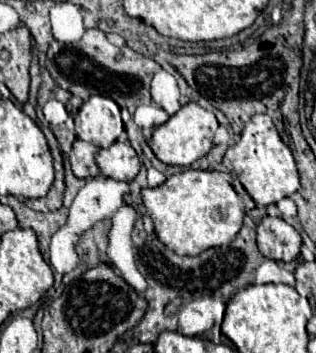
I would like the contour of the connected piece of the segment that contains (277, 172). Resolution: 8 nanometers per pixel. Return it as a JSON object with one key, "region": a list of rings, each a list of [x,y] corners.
{"region":[[[254,115],[242,135],[240,141],[228,147],[224,155],[226,165],[232,169],[232,173],[240,179],[248,195],[258,203],[258,205],[272,205],[278,203],[284,197],[290,197],[300,189],[300,179],[296,171],[296,163],[292,157],[292,151],[282,143],[272,119],[268,115]]]}

